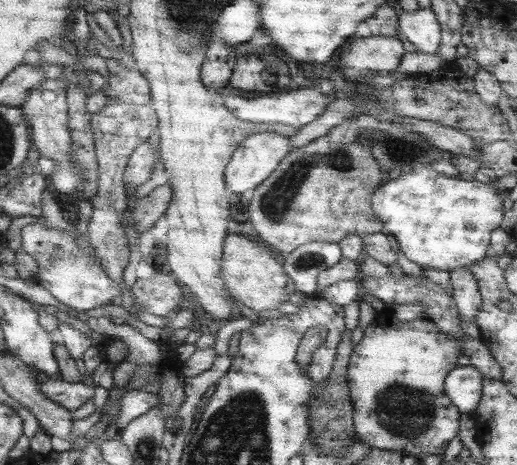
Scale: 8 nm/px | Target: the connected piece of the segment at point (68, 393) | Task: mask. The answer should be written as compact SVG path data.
M41 372L40 380L43 393L64 406L64 408L71 410L72 413L81 408L83 404L87 404L87 400L89 398L93 399L95 394L93 387L89 387L82 382L69 383L62 379L49 378L45 373Z

